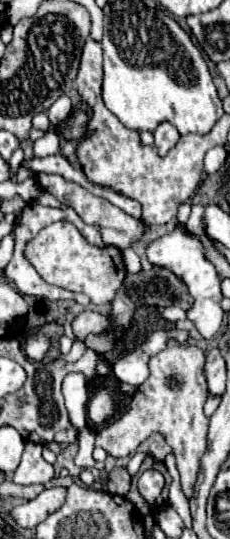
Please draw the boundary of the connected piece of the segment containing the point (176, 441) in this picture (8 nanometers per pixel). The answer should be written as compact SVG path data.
M169 339L167 349L149 359L149 371L145 387L141 387L141 407L129 407L129 413L123 413L119 421L99 429L95 433L95 447L103 447L113 457L127 457L139 447L139 443L143 443L143 431L159 431L173 447L177 471L181 475L181 489L185 497L191 499L199 463L207 449L209 419L203 413L209 395L205 381L205 353L197 345Z

